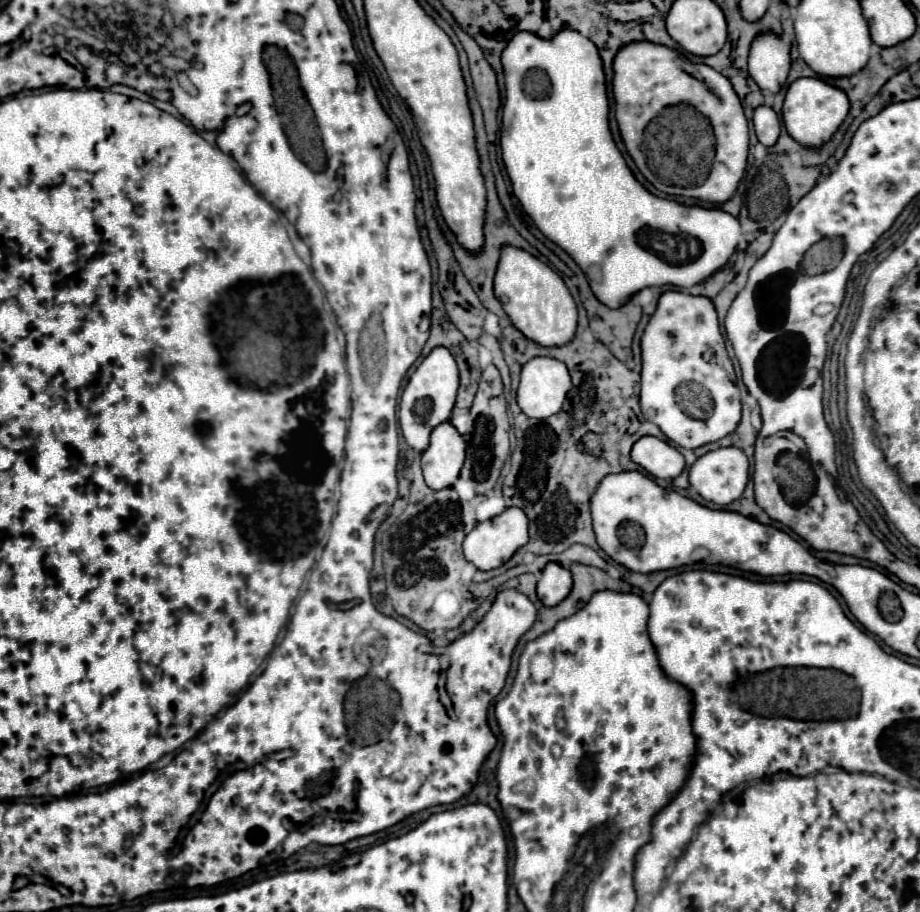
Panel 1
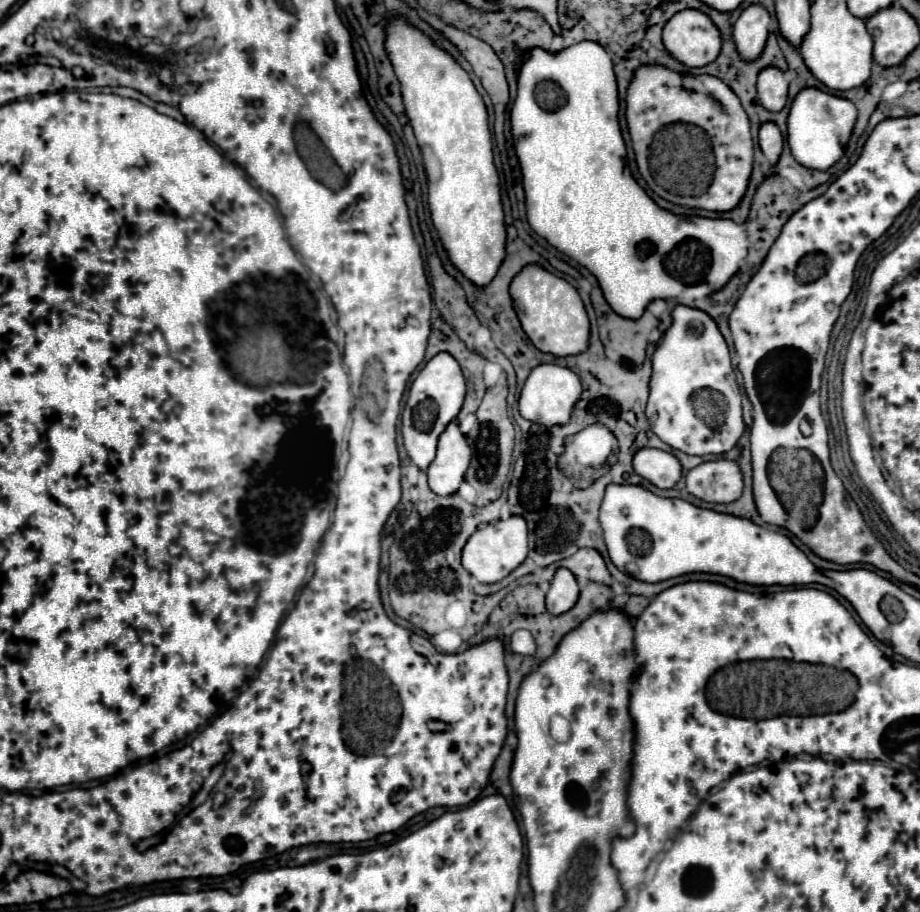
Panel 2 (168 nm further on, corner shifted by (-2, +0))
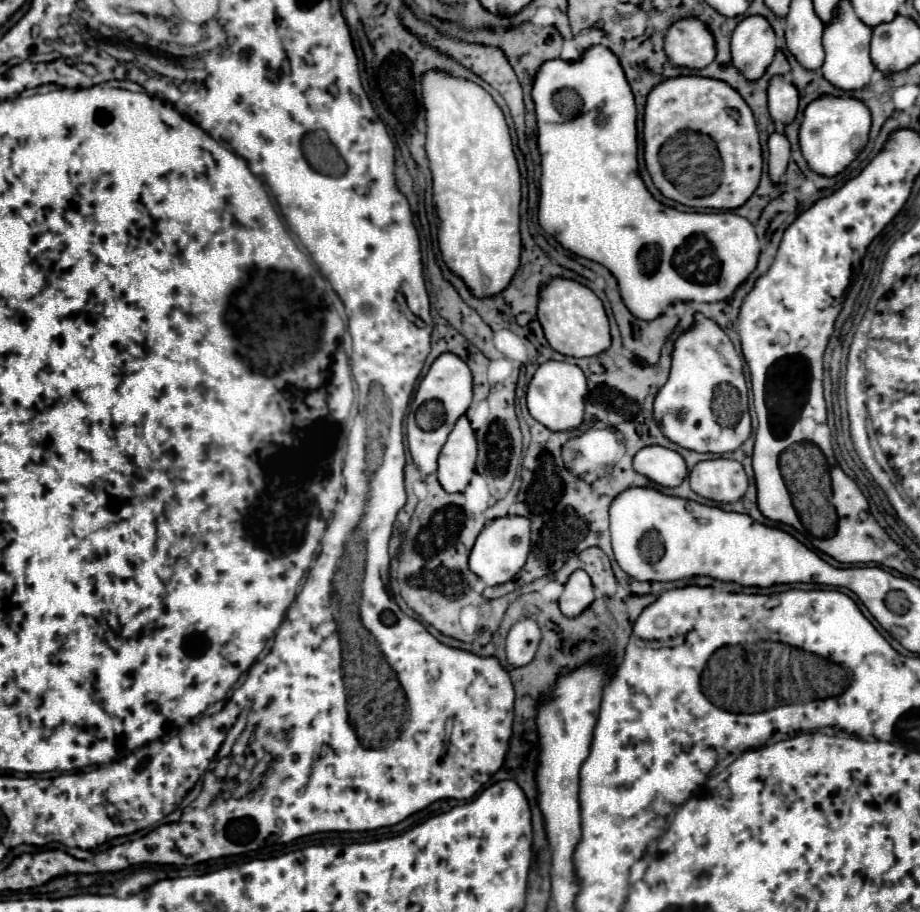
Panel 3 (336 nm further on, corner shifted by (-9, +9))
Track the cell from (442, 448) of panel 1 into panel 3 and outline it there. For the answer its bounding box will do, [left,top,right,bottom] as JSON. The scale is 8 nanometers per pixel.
[438,415,476,493]

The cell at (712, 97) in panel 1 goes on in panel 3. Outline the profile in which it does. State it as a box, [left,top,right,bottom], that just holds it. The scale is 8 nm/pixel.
[644,77,762,209]

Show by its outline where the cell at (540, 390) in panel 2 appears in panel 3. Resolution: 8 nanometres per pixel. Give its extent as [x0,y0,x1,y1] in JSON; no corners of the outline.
[526,361,588,431]

